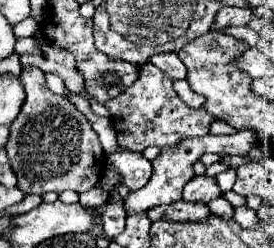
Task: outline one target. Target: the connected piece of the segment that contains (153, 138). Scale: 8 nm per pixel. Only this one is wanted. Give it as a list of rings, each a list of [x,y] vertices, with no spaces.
[[[151,63],[141,65],[139,79],[115,99],[103,103],[103,107],[107,107],[111,113],[119,147],[127,147],[129,151],[143,151],[151,145],[161,149],[167,145],[177,145],[189,137],[203,137],[209,133],[211,123],[219,121],[219,117],[207,115],[203,107],[187,107],[175,93],[171,79],[167,79],[167,75],[163,75],[163,71]]]

